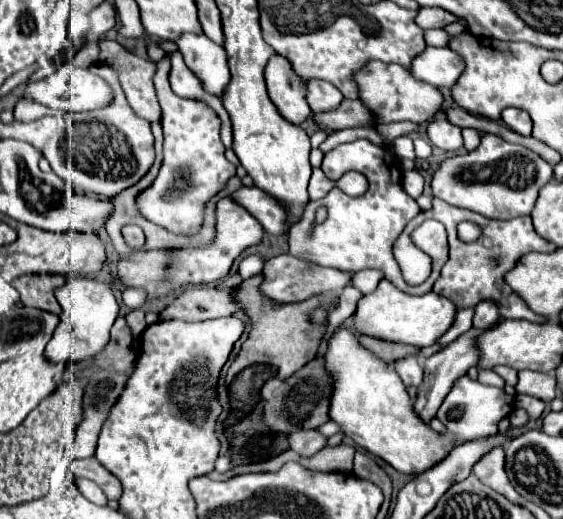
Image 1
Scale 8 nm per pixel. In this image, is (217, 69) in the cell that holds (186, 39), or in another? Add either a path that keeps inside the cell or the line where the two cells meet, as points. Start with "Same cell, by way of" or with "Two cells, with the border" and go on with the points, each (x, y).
Same cell, by way of (189, 41), (207, 61)

